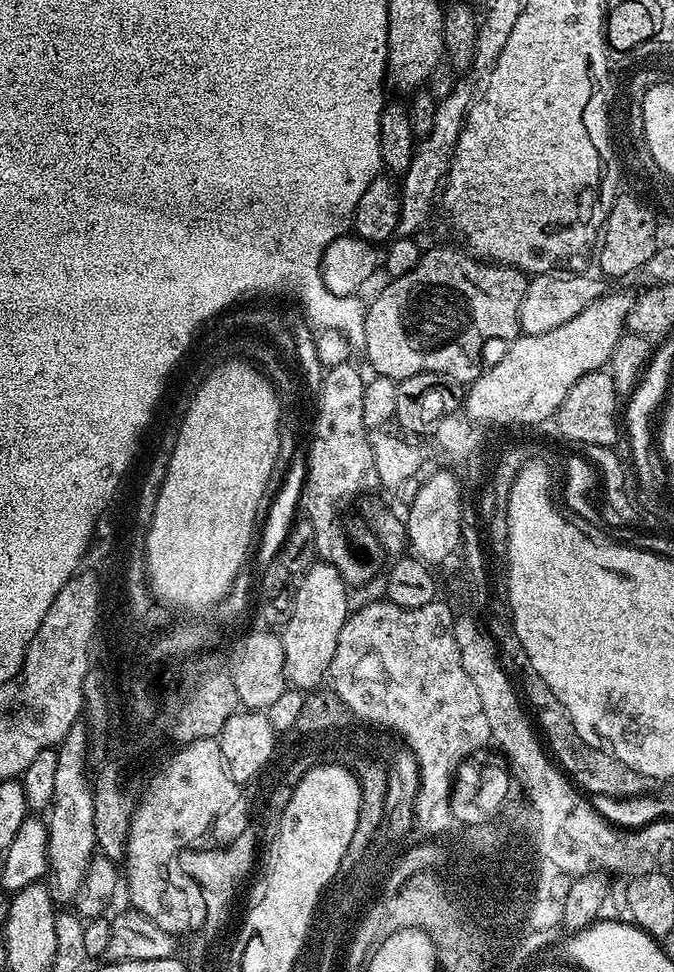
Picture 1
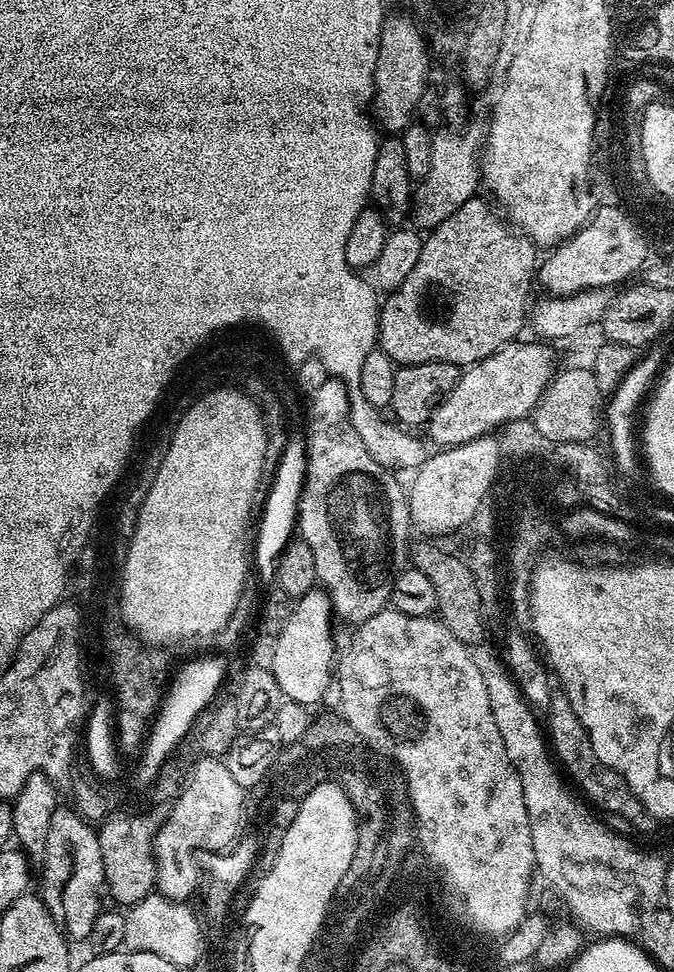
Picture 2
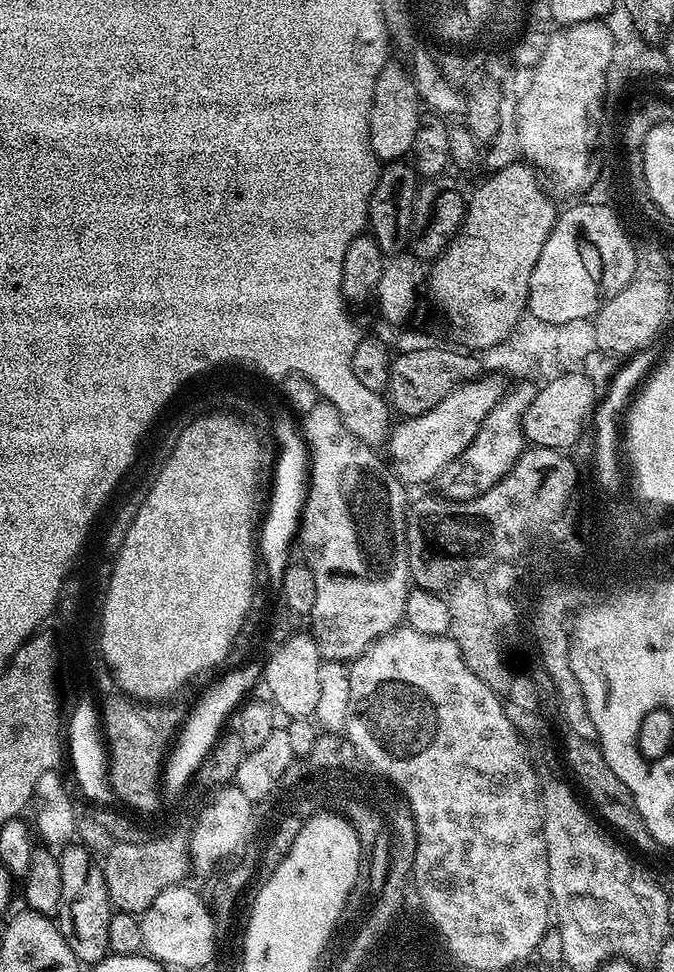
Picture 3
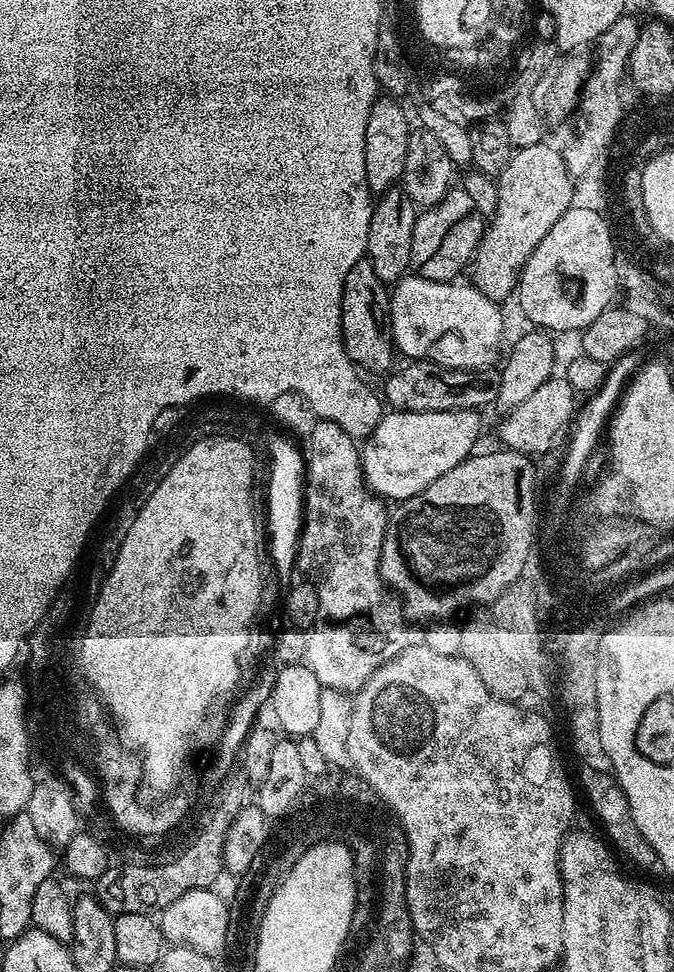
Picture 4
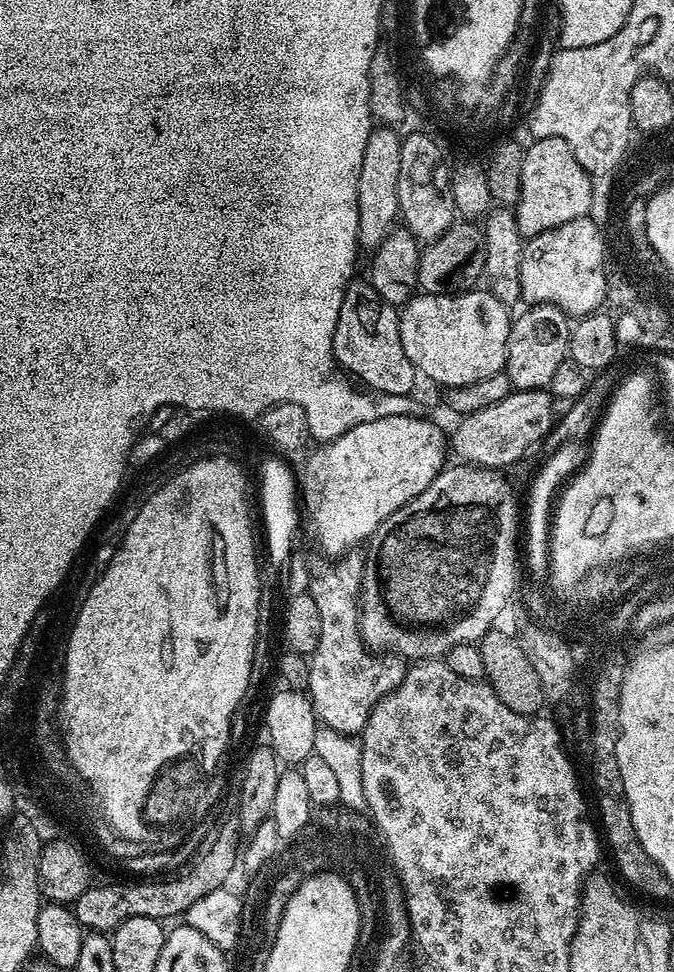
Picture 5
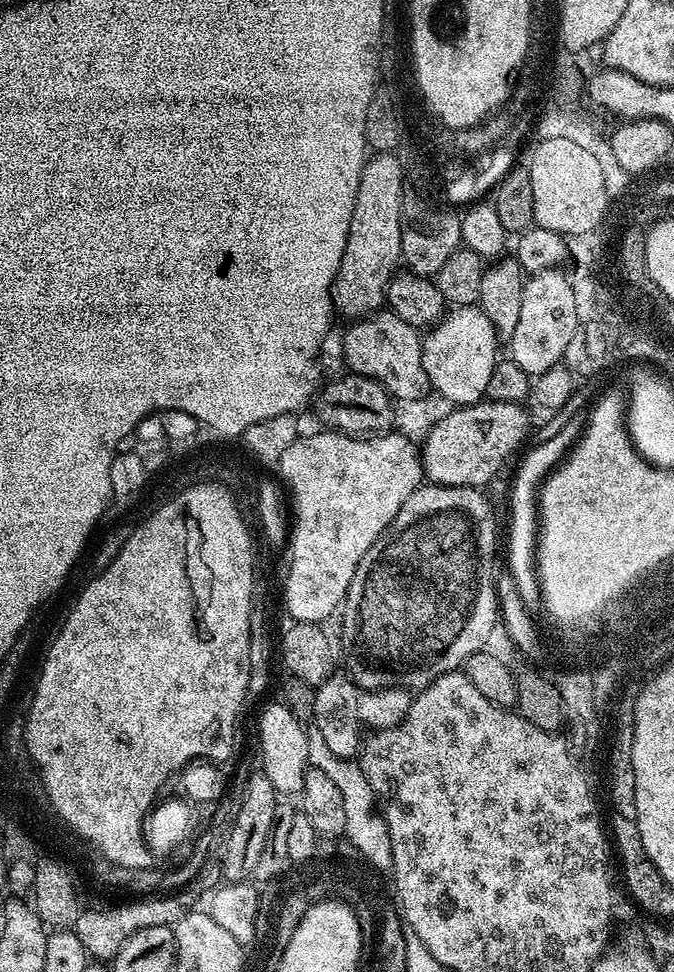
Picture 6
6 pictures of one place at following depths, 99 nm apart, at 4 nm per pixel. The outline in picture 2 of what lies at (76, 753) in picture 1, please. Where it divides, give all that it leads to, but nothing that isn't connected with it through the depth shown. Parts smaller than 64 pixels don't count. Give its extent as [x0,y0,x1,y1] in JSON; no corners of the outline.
[38,806,105,942]

